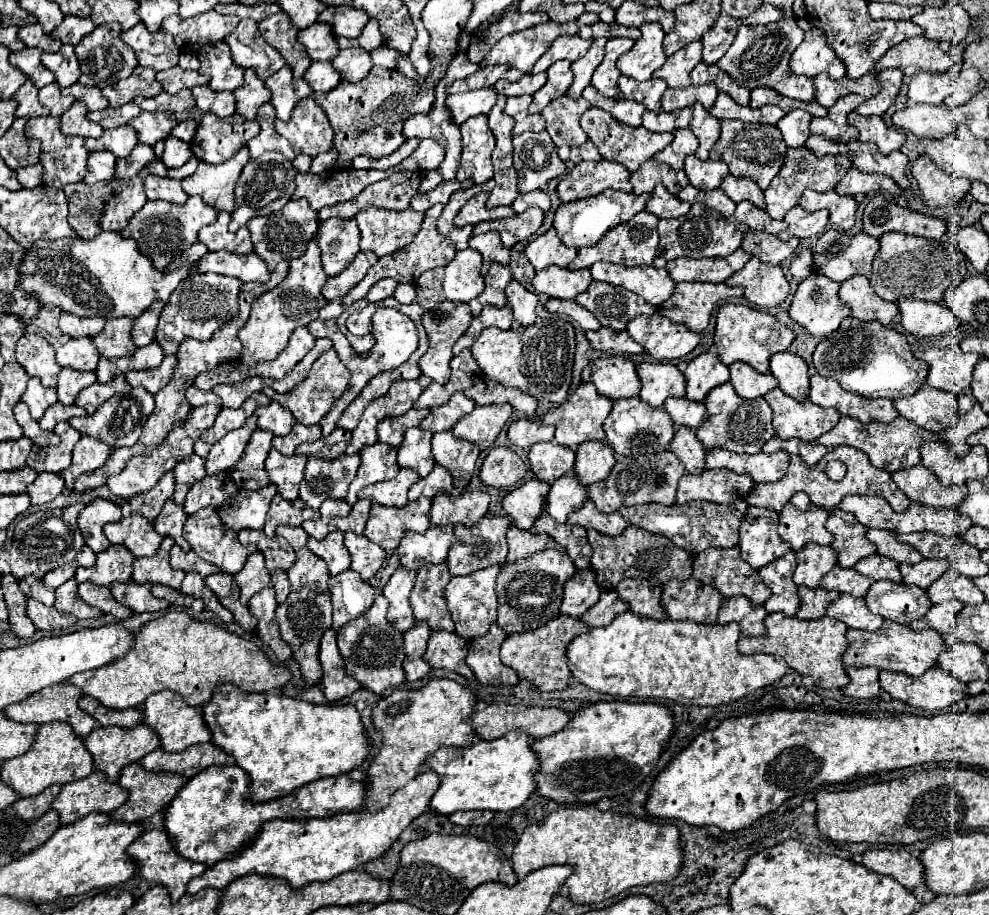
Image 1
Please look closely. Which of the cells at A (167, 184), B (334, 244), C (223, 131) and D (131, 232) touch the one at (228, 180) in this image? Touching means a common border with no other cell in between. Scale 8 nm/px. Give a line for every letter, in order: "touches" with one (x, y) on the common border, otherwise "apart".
A: touches (183, 189)
B: apart
C: touches (224, 160)
D: touches (204, 202)

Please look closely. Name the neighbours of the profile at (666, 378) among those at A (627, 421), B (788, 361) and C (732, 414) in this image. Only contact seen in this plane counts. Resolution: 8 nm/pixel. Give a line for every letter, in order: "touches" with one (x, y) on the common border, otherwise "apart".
A: touches (648, 403)
B: apart
C: apart

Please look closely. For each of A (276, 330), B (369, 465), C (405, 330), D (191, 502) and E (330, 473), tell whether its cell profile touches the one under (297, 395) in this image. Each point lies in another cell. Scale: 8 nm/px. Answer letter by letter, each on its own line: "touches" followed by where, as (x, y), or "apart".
A: apart
B: apart
C: touches (347, 385)
D: apart
E: apart

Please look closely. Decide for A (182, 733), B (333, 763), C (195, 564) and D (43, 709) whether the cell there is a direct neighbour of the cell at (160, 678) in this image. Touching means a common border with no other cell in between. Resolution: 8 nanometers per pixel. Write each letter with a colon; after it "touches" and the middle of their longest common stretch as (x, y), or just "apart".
A: touches (172, 691)
B: touches (235, 686)
C: apart
D: touches (77, 686)

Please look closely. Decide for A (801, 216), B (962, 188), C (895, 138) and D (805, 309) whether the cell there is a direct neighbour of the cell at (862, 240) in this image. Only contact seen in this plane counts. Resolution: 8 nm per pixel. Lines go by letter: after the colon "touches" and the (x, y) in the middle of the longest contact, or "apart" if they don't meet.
A: touches (822, 232)
B: apart
C: apart
D: touches (827, 276)

